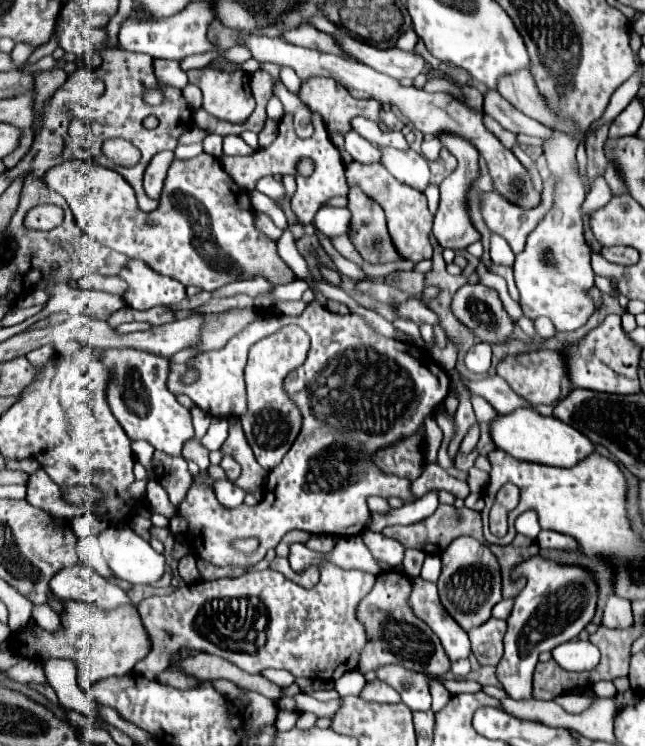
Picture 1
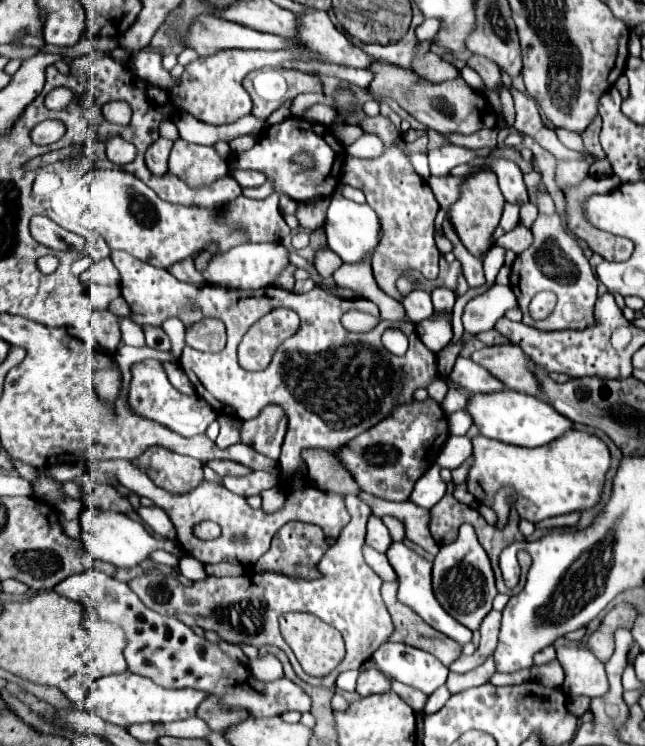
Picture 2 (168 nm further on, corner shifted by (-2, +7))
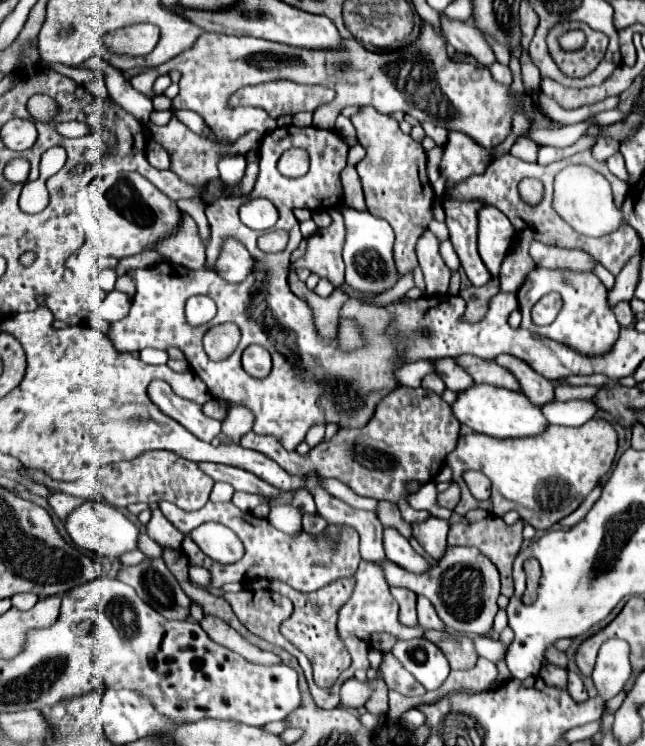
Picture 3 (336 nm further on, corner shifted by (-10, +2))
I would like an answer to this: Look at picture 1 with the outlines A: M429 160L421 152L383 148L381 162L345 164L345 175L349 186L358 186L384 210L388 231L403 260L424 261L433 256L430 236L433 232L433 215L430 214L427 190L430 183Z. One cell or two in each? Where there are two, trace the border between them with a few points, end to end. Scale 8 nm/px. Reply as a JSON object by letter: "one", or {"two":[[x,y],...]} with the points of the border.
{"A":{"two":[[381,161],[399,181],[424,192]]}}

